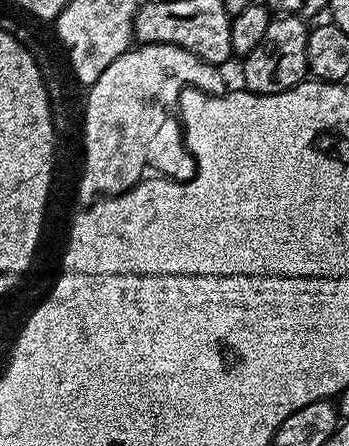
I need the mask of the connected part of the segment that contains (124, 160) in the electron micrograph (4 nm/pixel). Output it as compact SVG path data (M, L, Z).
M156 43L155 45L135 44L133 47L127 49L124 55L120 55L120 59L116 59L116 63L112 63L108 66L108 68L104 70L104 75L100 75L100 79L96 79L96 83L92 83L85 90L86 122L82 125L82 141L86 144L86 154L82 157L82 178L78 181L78 197L82 200L81 204L83 206L93 205L95 201L114 197L117 193L126 193L130 189L133 189L134 186L149 173L160 177L168 177L171 181L189 181L196 172L196 166L194 164L194 157L190 153L190 149L186 146L178 101L182 97L184 90L188 88L198 89L201 93L212 93L215 95L225 94L228 86L226 86L226 77L222 72L223 70L219 68L219 66L208 63L196 55L192 55L192 51L184 51L184 47L165 45L164 43Z

